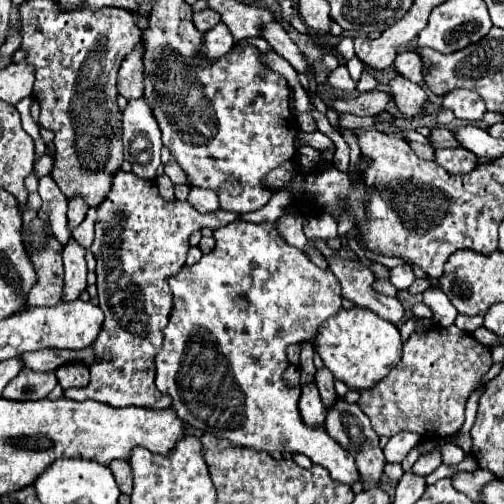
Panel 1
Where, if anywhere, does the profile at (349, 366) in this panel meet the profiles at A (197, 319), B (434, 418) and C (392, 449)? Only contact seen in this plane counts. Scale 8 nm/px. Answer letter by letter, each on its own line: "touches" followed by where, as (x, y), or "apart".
A: touches (324, 322)
B: touches (388, 373)
C: apart

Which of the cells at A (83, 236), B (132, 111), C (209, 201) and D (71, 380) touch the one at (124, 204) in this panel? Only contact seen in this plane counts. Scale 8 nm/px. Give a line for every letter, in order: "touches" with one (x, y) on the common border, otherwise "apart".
A: touches (93, 228)
B: touches (142, 178)
C: touches (198, 211)
D: touches (80, 387)

